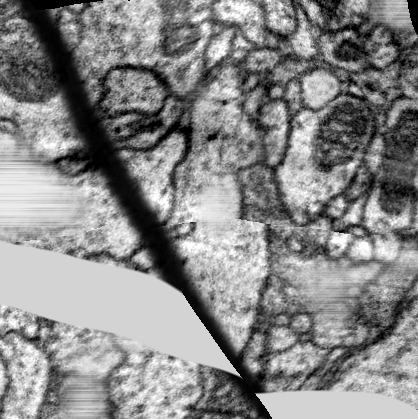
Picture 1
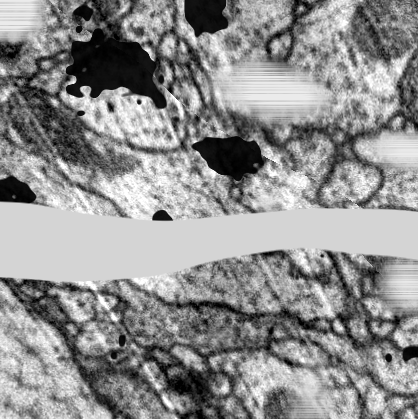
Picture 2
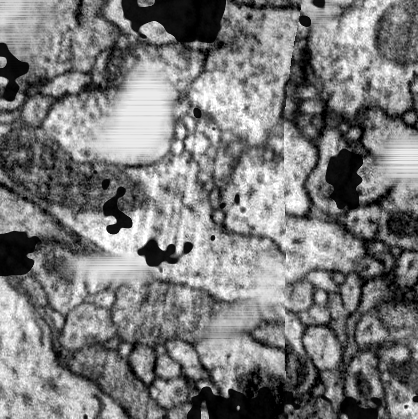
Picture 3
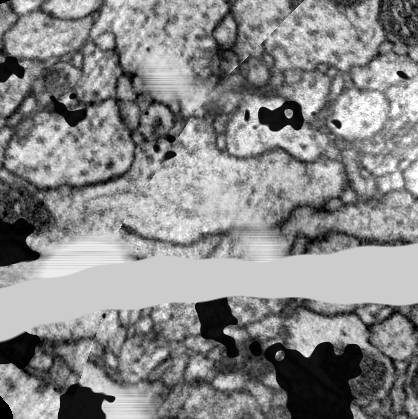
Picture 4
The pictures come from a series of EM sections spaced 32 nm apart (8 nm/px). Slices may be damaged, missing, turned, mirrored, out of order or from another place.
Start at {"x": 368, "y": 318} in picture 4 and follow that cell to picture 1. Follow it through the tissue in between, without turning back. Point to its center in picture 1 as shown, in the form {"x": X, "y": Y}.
{"x": 293, "y": 94}

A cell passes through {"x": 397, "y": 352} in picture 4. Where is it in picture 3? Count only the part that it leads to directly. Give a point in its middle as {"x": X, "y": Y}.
{"x": 321, "y": 343}

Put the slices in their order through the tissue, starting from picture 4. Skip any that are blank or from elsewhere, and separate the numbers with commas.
4, 2, 1, 3

